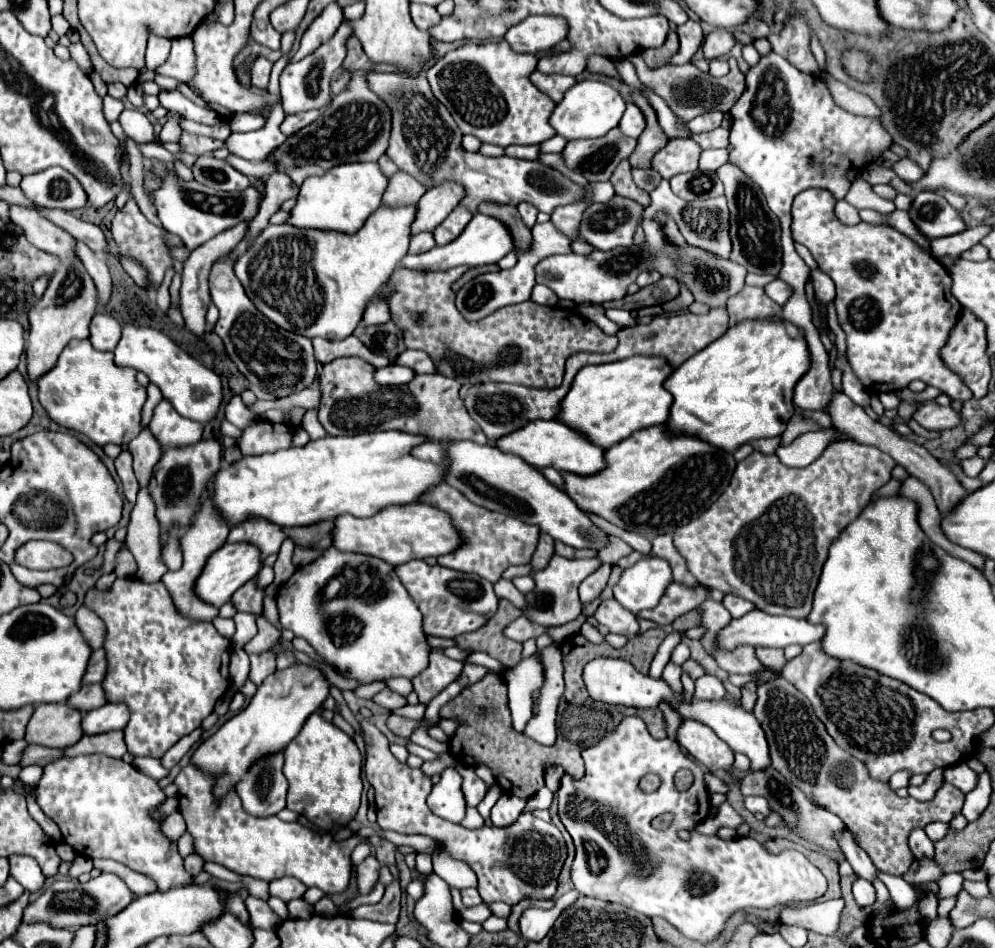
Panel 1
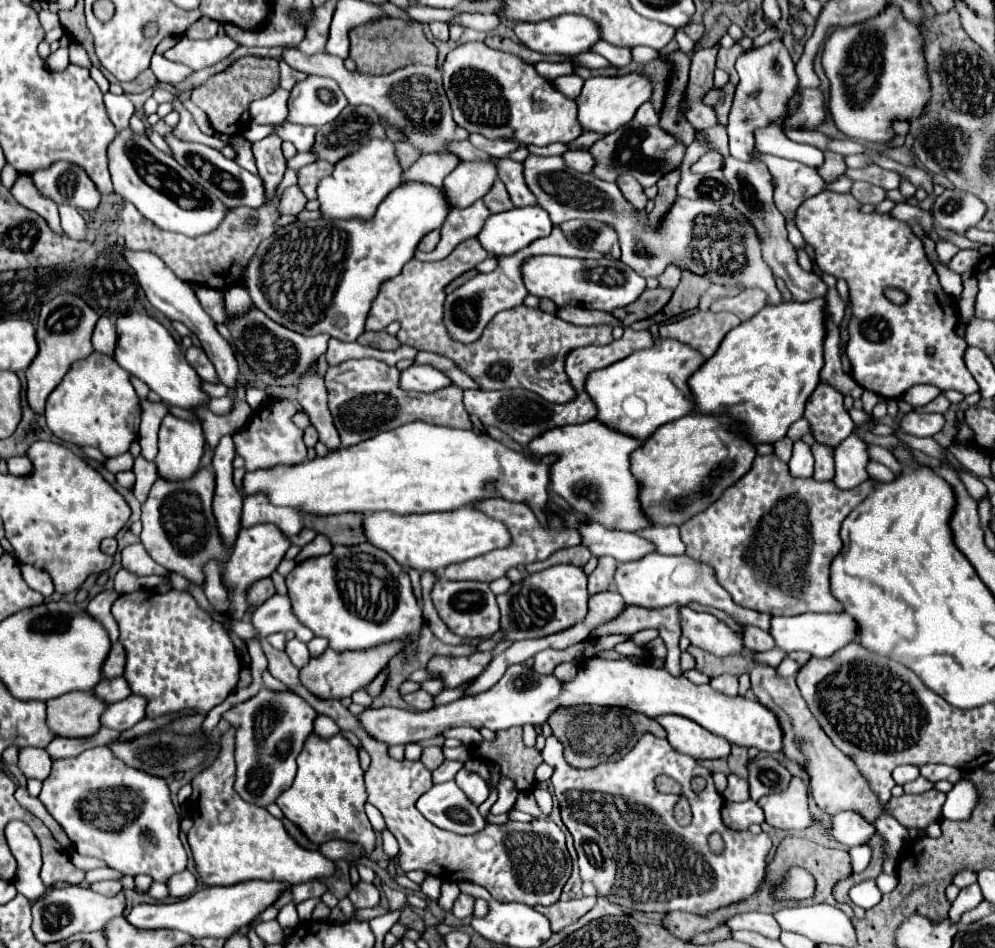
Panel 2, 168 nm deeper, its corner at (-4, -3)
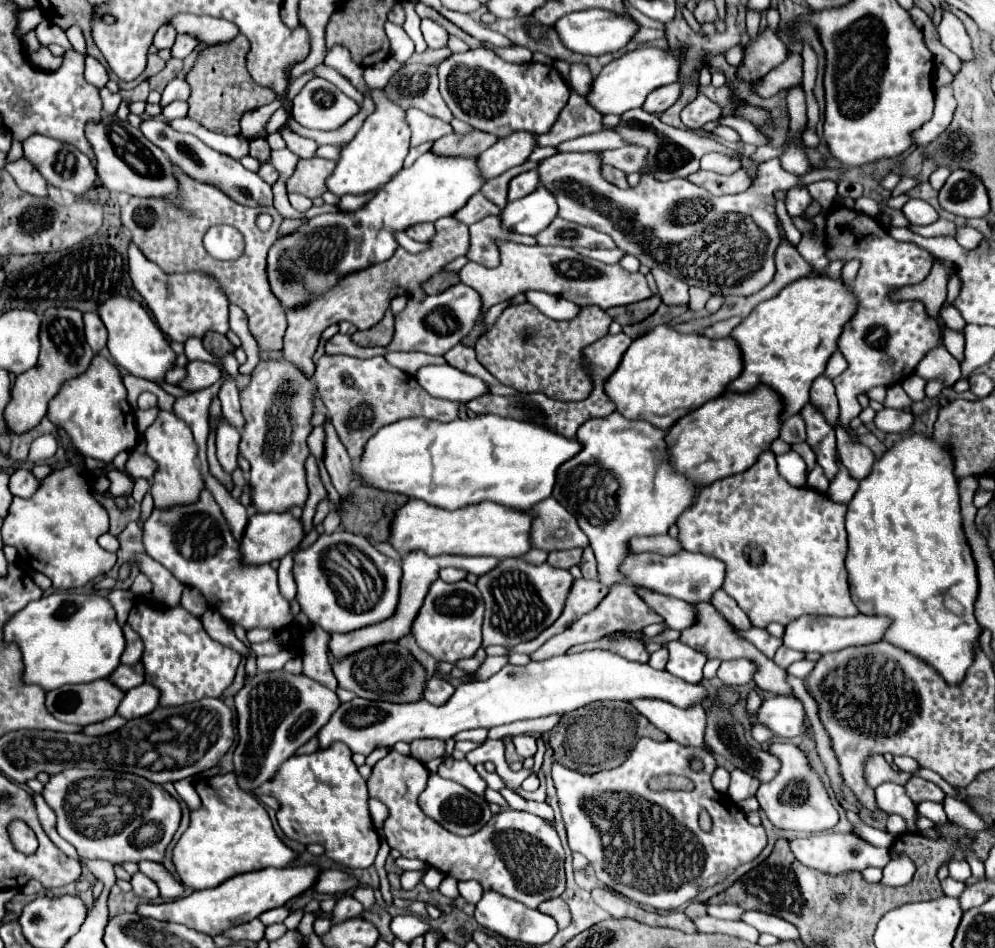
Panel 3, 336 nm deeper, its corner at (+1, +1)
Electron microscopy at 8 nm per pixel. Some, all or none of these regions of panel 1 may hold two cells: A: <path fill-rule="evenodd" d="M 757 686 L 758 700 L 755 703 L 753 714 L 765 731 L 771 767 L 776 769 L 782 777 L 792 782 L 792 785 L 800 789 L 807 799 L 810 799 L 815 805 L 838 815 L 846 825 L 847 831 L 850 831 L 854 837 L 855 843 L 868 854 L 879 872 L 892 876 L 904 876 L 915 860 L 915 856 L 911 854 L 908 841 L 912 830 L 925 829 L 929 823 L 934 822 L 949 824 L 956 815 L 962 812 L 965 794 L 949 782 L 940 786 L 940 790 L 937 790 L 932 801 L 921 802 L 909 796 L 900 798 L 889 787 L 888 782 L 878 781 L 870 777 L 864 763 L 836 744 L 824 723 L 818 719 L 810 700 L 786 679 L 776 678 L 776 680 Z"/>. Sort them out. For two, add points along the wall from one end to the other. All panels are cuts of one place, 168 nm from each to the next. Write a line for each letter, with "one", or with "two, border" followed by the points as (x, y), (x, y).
A: one

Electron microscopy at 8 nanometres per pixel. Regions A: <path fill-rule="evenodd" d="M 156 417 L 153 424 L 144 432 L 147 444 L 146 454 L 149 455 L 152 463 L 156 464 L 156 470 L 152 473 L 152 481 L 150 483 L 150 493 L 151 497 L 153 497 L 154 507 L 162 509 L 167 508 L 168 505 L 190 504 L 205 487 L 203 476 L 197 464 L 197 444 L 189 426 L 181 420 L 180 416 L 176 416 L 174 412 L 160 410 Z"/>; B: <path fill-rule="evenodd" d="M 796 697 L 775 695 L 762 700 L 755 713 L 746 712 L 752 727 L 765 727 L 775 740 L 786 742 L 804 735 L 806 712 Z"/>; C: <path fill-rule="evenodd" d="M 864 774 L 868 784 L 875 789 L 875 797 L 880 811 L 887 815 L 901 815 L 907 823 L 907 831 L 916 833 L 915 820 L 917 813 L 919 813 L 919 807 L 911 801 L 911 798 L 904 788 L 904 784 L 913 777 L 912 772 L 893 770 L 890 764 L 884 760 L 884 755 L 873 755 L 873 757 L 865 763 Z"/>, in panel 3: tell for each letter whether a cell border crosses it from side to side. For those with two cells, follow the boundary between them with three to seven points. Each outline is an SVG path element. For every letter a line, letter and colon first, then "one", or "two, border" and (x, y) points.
A: one
B: one
C: two, border (903, 785), (892, 781), (884, 781), (873, 788)

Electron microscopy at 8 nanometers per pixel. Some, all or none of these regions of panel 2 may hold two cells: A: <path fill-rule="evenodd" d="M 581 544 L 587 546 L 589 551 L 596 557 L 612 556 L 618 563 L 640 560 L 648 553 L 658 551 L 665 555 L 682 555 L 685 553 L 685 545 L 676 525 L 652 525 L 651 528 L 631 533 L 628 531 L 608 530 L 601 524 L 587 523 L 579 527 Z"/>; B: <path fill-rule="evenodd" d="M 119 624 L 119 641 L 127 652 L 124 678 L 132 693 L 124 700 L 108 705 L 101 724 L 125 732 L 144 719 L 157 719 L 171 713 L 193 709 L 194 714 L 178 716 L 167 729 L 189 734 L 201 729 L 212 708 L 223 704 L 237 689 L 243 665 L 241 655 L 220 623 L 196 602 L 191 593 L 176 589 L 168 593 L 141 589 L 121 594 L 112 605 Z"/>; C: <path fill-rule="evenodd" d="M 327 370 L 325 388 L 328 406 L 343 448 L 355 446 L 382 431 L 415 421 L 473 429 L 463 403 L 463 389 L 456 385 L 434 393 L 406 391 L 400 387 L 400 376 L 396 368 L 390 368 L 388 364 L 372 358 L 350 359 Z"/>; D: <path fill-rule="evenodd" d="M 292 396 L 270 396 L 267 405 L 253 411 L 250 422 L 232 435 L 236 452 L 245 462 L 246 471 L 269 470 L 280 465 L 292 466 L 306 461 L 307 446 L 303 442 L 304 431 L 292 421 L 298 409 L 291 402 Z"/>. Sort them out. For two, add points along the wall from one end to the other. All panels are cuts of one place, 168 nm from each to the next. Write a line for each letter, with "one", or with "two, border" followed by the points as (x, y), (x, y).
A: two, border (636, 533), (651, 541), (655, 545), (656, 550)
B: two, border (132, 693), (141, 695), (146, 701), (146, 716)
C: one
D: one

